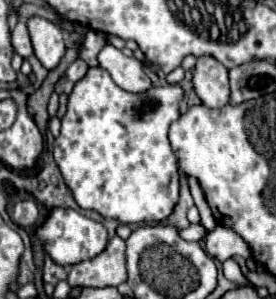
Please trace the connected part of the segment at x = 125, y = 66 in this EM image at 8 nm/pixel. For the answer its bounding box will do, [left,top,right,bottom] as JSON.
[98,46,152,94]

